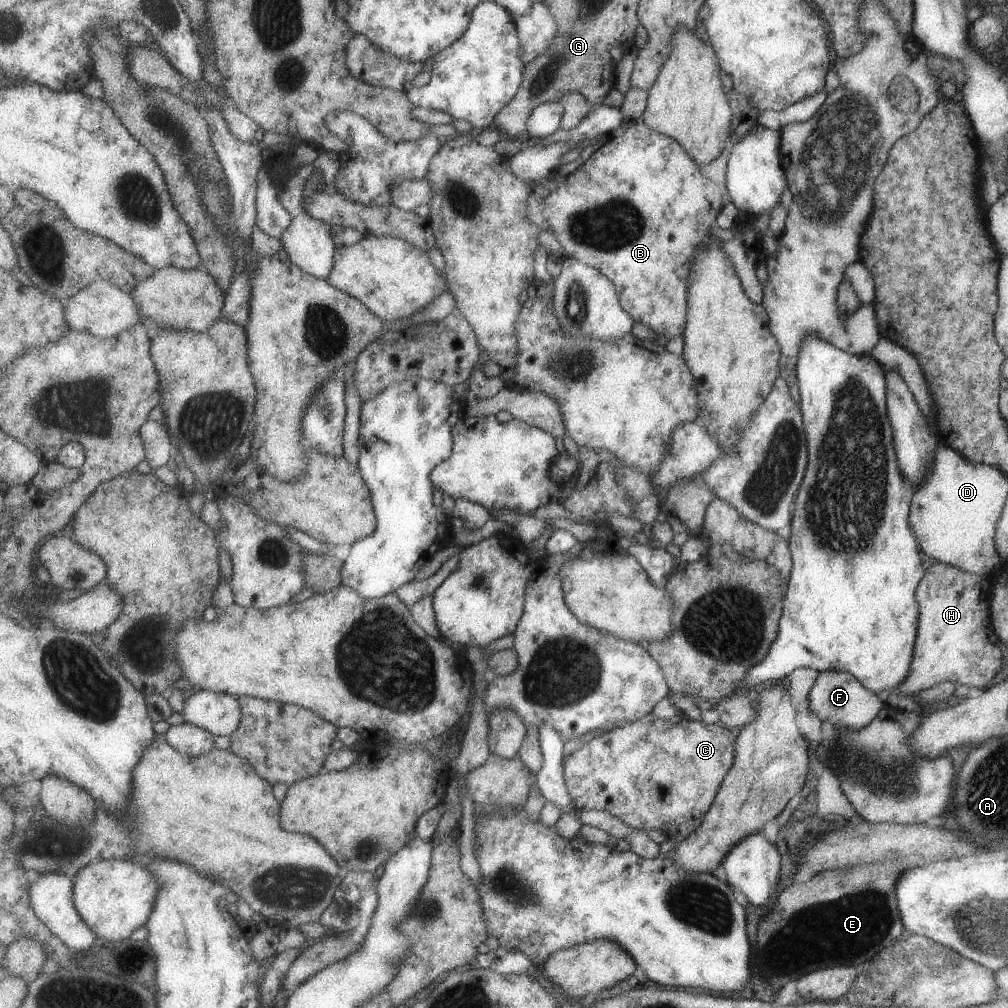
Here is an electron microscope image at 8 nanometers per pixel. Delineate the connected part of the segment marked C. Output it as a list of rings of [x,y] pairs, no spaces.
[[[649,713],[635,722],[626,724],[622,728],[613,729],[591,739],[570,757],[565,758],[564,777],[566,778],[566,785],[568,786],[571,796],[574,798],[578,813],[597,809],[598,811],[605,811],[611,813],[613,816],[619,817],[635,829],[647,831],[651,829],[663,830],[671,839],[673,839],[676,834],[683,834],[685,837],[688,837],[702,826],[703,819],[707,812],[710,811],[719,789],[722,787],[723,781],[729,774],[731,767],[734,766],[735,735],[735,730],[732,731],[732,729],[721,725],[719,722],[706,724],[705,722],[690,720],[689,717],[684,714],[670,719],[664,719],[655,717],[655,714]]]

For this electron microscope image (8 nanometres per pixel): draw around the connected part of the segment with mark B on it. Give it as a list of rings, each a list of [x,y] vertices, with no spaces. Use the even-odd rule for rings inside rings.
[[[641,120],[622,122],[615,130],[607,134],[607,141],[599,148],[589,146],[587,143],[581,150],[581,154],[572,163],[565,163],[557,167],[551,176],[539,183],[533,183],[532,195],[530,196],[530,208],[528,215],[530,219],[543,230],[555,232],[555,236],[562,240],[565,255],[569,258],[583,261],[599,269],[609,280],[615,283],[623,308],[631,313],[635,322],[647,324],[657,336],[664,336],[668,340],[681,336],[683,338],[688,323],[690,286],[692,283],[692,271],[696,261],[708,251],[706,245],[712,241],[713,227],[716,220],[728,200],[726,185],[715,183],[705,178],[701,168],[695,159],[687,152],[687,149],[674,138],[651,130]]]

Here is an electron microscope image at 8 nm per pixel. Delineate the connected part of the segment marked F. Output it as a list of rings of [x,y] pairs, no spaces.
[[[821,671],[809,689],[807,700],[808,709],[820,718],[821,723],[827,719],[848,729],[860,729],[868,725],[882,710],[882,702],[876,694],[859,684],[850,672],[845,671]]]

